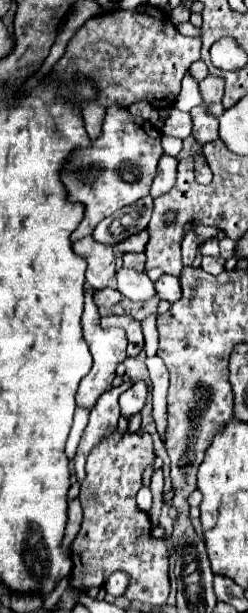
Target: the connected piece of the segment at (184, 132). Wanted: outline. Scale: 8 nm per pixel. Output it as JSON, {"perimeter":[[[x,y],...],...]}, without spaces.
{"perimeter":[[[176,106],[168,108],[168,118],[164,120],[164,130],[174,138],[186,138],[192,132],[192,120],[188,112],[178,110]]]}

